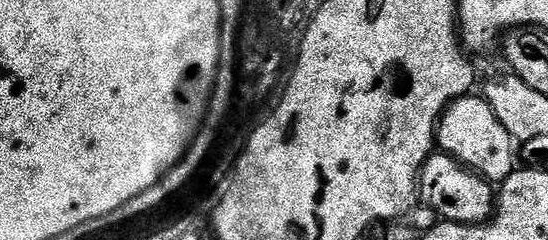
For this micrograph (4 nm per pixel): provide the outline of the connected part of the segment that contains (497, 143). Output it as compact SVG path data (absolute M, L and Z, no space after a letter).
M468 96L456 98L440 118L437 127L437 146L444 154L451 155L457 162L472 169L492 184L503 183L517 169L515 149L517 143L511 134L497 120L486 97Z

